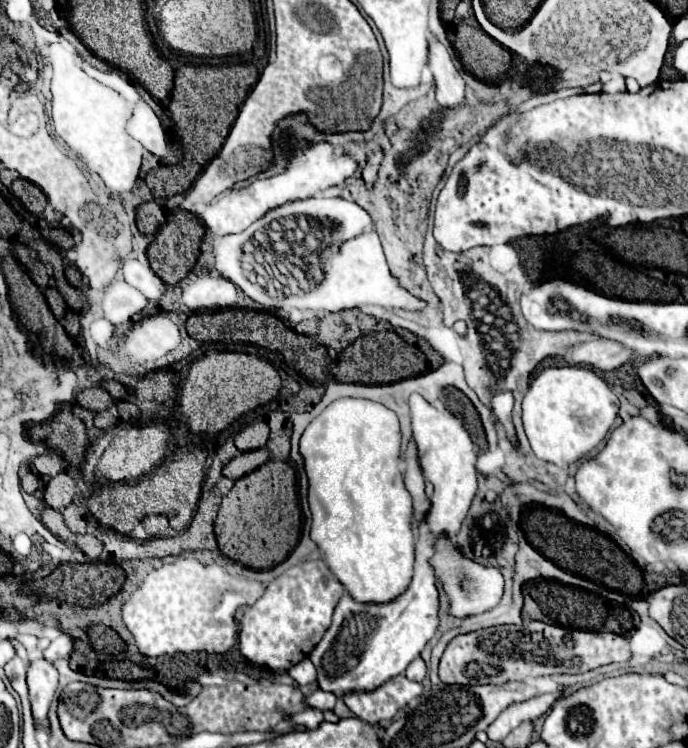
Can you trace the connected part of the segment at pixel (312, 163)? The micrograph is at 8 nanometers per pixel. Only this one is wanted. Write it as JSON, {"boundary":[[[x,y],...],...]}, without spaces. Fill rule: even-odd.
{"boundary":[[[282,132],[282,134],[284,134],[284,138],[278,144],[280,144],[280,150],[288,152],[286,170],[278,176],[254,180],[246,186],[234,186],[230,190],[222,192],[220,196],[216,196],[214,202],[210,202],[206,212],[202,214],[202,224],[206,228],[206,234],[216,238],[216,236],[224,236],[224,234],[244,232],[252,222],[264,218],[264,214],[268,214],[268,210],[282,206],[290,200],[312,198],[316,192],[324,192],[330,186],[340,186],[358,168],[358,162],[352,156],[348,156],[344,152],[338,154],[330,142],[312,142],[308,146],[296,150],[294,148],[296,138],[288,136],[288,132]]]}

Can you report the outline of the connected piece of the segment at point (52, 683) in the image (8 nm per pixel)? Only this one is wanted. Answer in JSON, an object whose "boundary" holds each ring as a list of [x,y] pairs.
{"boundary":[[[36,660],[28,668],[28,690],[30,690],[30,704],[32,716],[42,730],[48,732],[48,708],[54,700],[54,692],[58,688],[58,672],[46,660]]]}

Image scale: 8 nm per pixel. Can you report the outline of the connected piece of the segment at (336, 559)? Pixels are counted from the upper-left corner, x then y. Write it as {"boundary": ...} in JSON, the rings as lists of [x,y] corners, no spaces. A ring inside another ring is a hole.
{"boundary":[[[340,398],[316,416],[300,438],[300,454],[306,460],[310,480],[308,504],[312,510],[310,538],[318,544],[324,560],[346,592],[362,604],[394,602],[412,580],[414,530],[412,496],[408,494],[400,470],[400,424],[392,410],[382,404]]]}

